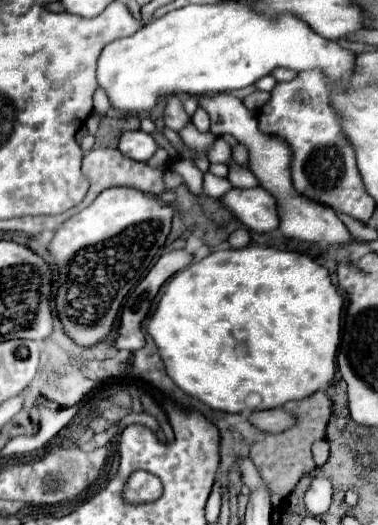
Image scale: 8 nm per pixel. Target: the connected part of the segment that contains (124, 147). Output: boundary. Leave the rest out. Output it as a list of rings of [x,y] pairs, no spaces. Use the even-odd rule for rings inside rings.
[[[127,131],[119,141],[119,151],[135,161],[147,161],[159,149],[157,141],[145,131]]]

